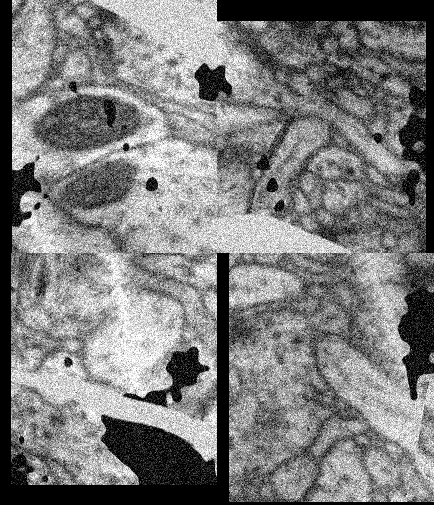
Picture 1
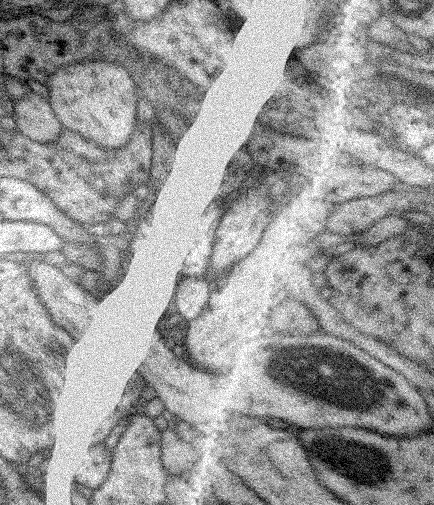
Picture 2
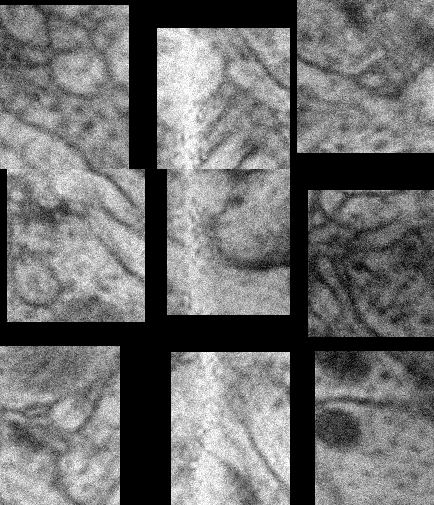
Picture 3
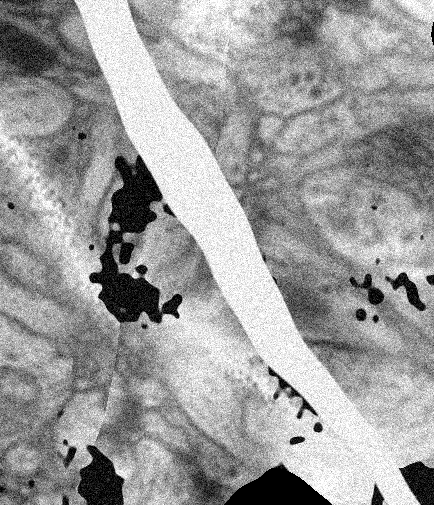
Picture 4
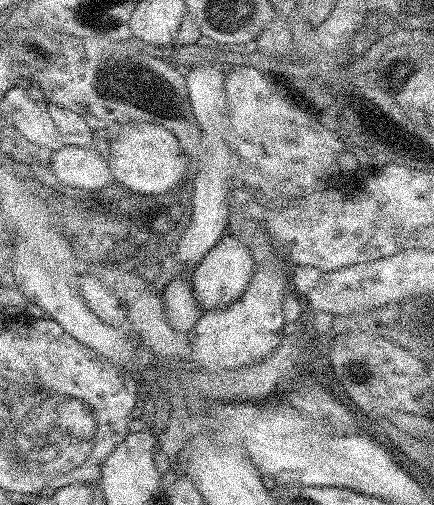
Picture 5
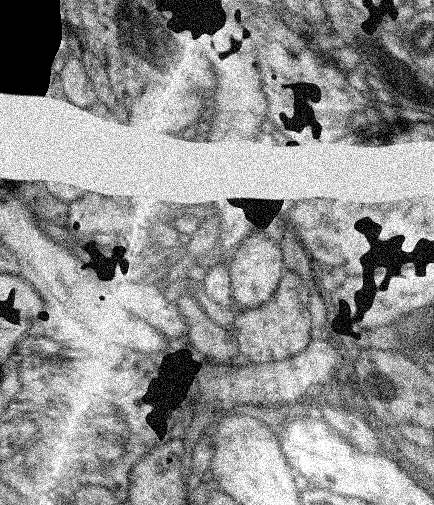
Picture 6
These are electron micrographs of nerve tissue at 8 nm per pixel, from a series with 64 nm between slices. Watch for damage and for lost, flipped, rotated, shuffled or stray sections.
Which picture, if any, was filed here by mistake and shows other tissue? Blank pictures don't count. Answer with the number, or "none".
none

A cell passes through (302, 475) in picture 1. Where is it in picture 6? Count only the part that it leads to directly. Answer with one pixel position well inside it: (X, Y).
(102, 503)

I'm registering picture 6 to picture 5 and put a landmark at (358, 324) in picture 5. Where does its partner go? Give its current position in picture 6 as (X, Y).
(379, 337)

